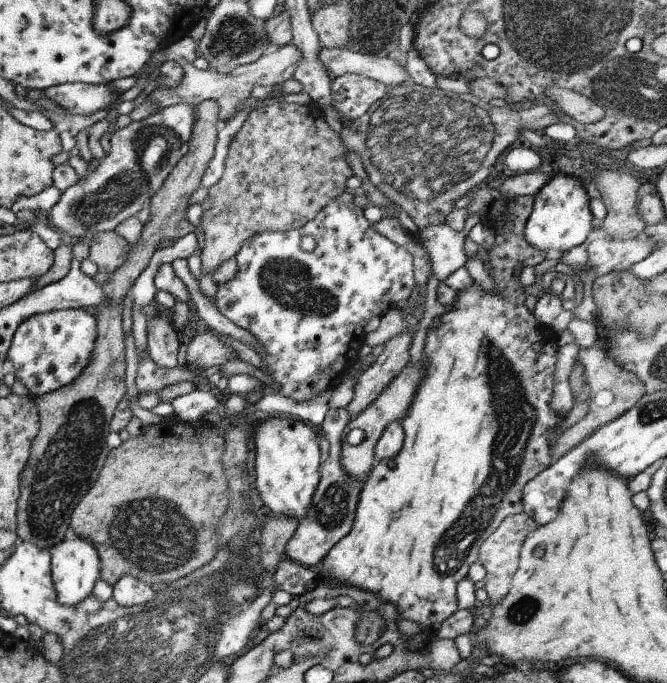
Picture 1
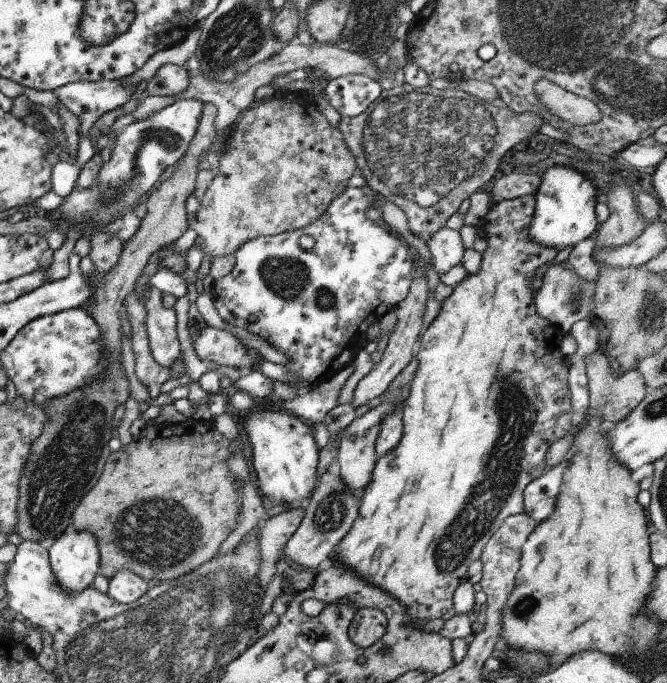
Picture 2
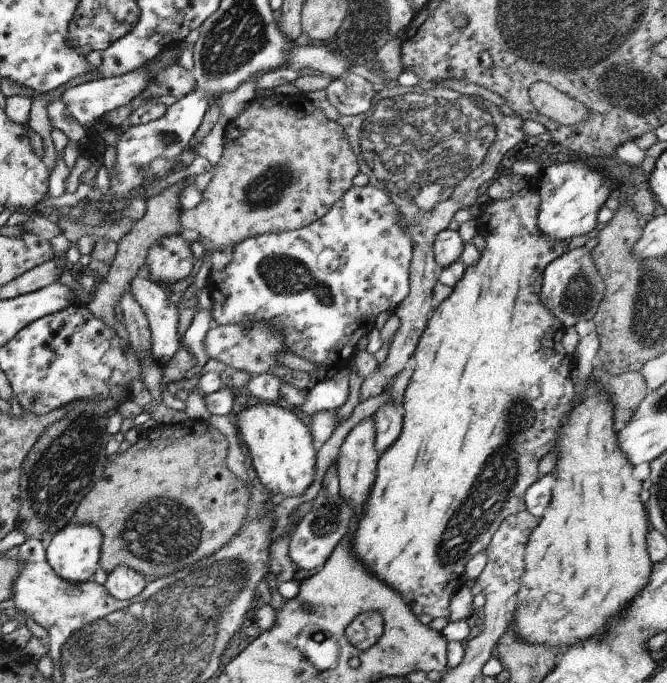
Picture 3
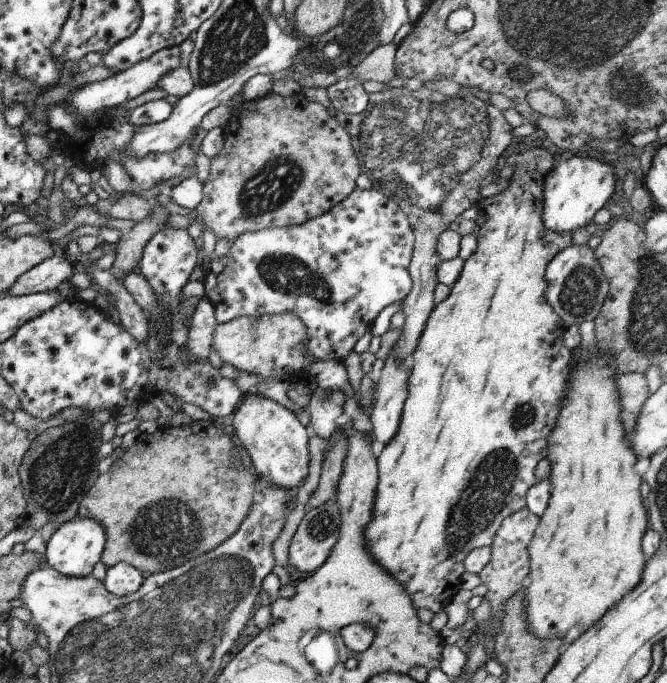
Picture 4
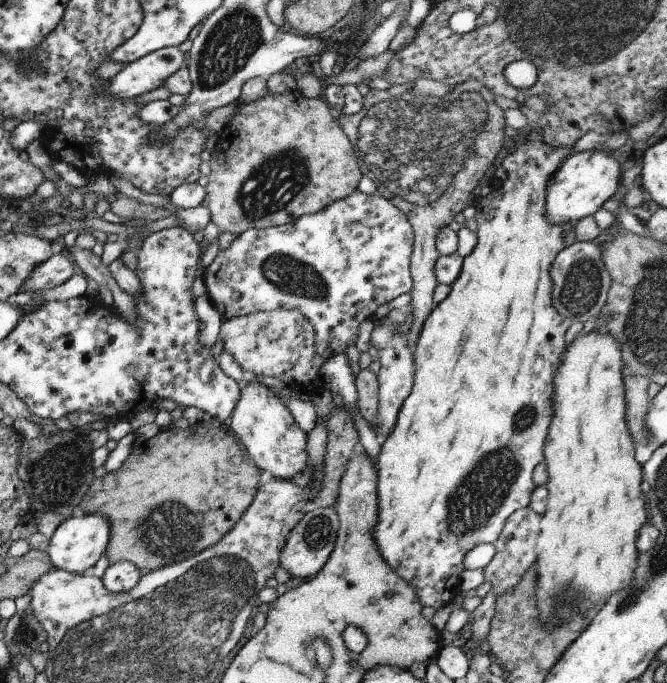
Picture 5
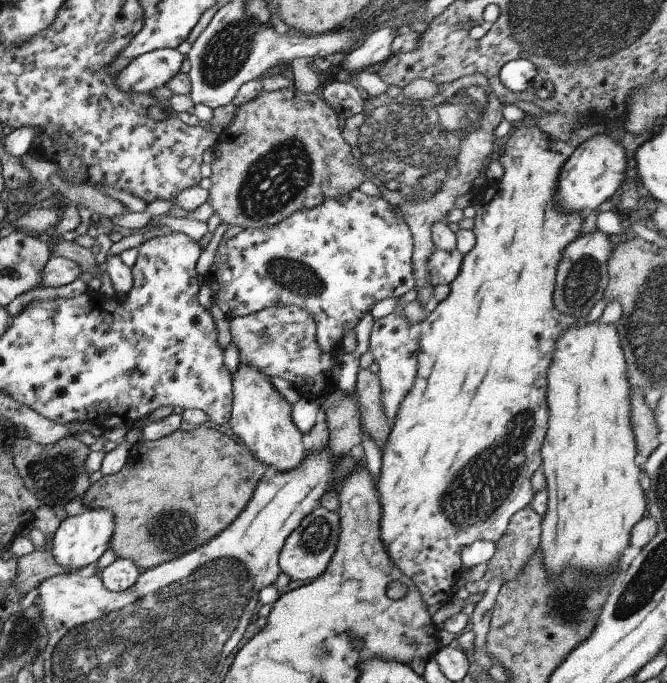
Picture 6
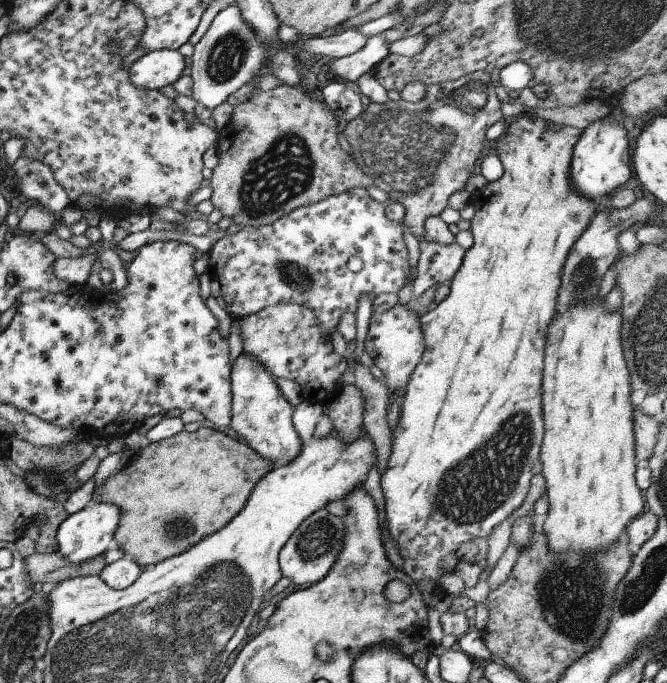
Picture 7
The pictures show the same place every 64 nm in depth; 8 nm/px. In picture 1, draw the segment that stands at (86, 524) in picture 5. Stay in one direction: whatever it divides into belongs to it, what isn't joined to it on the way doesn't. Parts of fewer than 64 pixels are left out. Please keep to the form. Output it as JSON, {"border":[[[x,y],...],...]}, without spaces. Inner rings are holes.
{"border":[[[68,533],[57,544],[49,548],[50,577],[56,592],[56,599],[60,605],[71,606],[83,600],[91,593],[93,583],[100,576],[100,562],[94,544],[85,537]]]}

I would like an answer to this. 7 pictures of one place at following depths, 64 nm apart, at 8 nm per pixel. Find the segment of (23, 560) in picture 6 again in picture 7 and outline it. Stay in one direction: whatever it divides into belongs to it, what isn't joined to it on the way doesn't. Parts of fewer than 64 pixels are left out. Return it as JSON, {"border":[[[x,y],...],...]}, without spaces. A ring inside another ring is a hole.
{"border":[[[57,551],[52,553],[34,552],[24,558],[24,563],[32,584],[41,582],[45,585],[60,583],[65,579],[85,575],[98,575],[105,566],[103,555],[82,563],[73,564],[71,561],[67,562],[64,556]]]}

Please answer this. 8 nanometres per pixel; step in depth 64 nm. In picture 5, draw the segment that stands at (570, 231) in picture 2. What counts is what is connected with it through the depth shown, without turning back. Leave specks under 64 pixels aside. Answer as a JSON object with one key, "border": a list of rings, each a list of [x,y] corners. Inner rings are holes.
{"border":[[[590,149],[570,154],[562,160],[547,183],[545,203],[547,220],[551,223],[573,225],[580,218],[593,214],[616,192],[621,173],[619,163],[605,150]]]}

